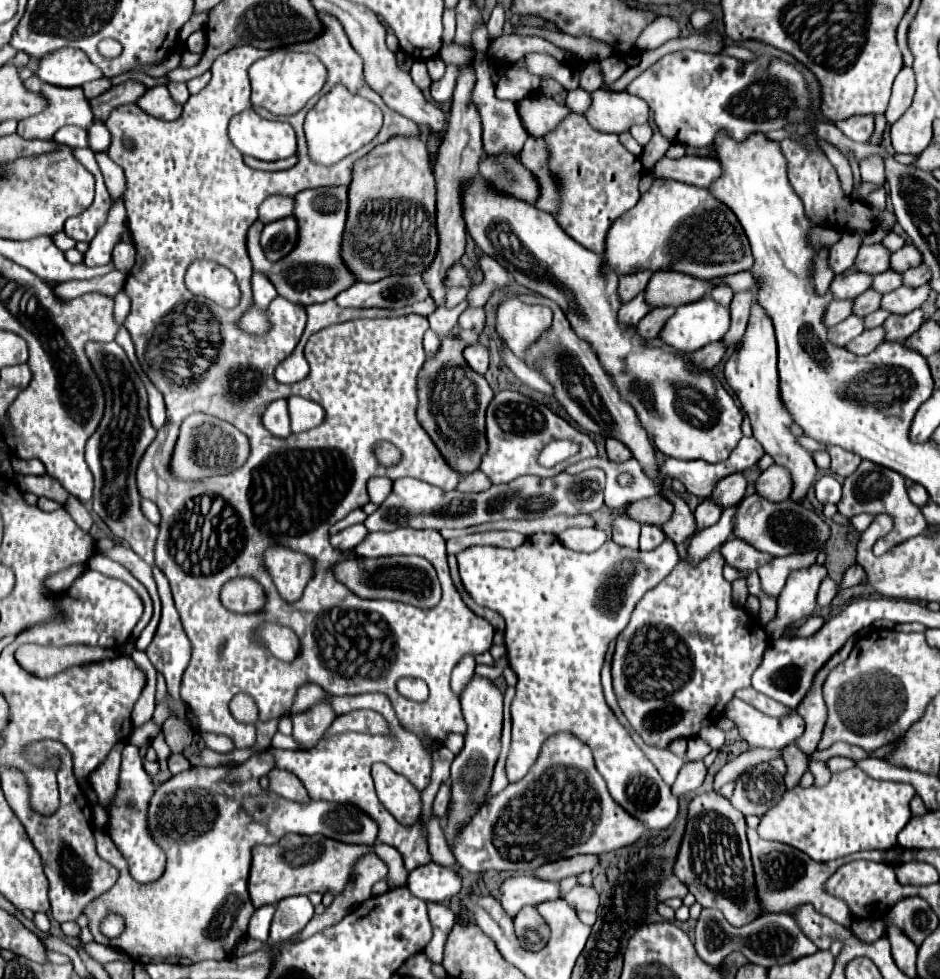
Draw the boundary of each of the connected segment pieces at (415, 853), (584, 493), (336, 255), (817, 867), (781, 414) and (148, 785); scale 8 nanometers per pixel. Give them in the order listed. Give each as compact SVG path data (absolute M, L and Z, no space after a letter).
M362 693L362 695L342 695L342 697L332 697L332 707L336 715L344 715L354 709L372 709L384 719L388 719L388 725L392 727L392 739L380 739L378 735L356 735L356 733L344 733L344 735L330 735L322 741L318 741L316 747L304 749L304 751L284 751L284 749L272 749L274 759L278 767L284 767L286 771L292 771L302 785L306 787L310 799L328 799L328 801L338 801L338 803L354 803L360 807L364 813L372 815L378 823L378 841L396 847L402 857L404 857L404 867L412 871L416 865L424 865L430 861L428 845L420 835L420 823L416 827L402 827L378 801L374 783L370 777L370 767L376 761L386 763L392 771L404 775L410 779L410 783L416 789L424 789L430 779L430 765L432 759L430 755L424 755L424 747L420 747L420 739L408 731L396 717L392 703L388 695L384 693Z
M588 469L578 475L560 473L552 479L536 479L532 475L524 475L520 479L510 481L508 485L492 485L482 493L460 493L460 491L442 491L424 481L416 481L412 477L402 477L394 481L392 493L386 501L366 517L362 509L352 511L338 523L330 527L330 535L354 525L364 523L368 531L394 531L400 527L412 529L442 529L442 527L472 527L498 519L532 519L532 517L554 517L554 515L580 515L594 513L602 507L602 491L604 491L604 471Z
M340 185L300 191L296 195L294 217L300 223L300 243L296 245L296 251L292 251L292 255L288 255L288 259L282 259L280 263L268 263L268 259L264 259L260 247L260 231L264 227L262 221L256 221L250 227L248 255L252 259L252 265L256 271L264 271L264 275L272 279L278 295L286 297L292 303L312 305L330 301L358 281L342 259L342 237L348 219L348 187Z
M748 829L748 841L750 841L750 851L752 851L754 871L756 871L756 887L760 891L760 899L764 899L764 907L768 907L768 913L784 913L784 911L788 913L788 911L792 911L792 907L796 907L800 903L812 903L816 907L816 911L822 911L824 915L828 915L830 919L834 919L840 925L848 925L850 907L846 901L840 901L826 891L826 881L836 873L836 869L842 863L848 863L856 857L866 857L866 851L848 855L842 859L818 863L818 861L812 861L806 853L802 853L790 845L784 845L778 841L764 841L756 833L756 829Z
M756 301L752 305L748 329L746 329L742 341L738 343L736 351L732 353L732 357L724 365L724 377L726 377L728 385L734 389L736 397L740 399L742 409L750 417L754 437L758 439L758 443L764 447L764 451L768 455L774 457L774 461L778 465L784 465L784 467L788 467L792 471L792 477L796 479L796 489L792 491L790 499L792 501L804 499L808 487L816 479L818 467L816 467L812 455L798 443L796 435L790 431L790 425L794 421L792 421L792 415L788 413L786 405L782 403L782 397L780 397L780 387L778 387L780 379L778 379L778 369L776 369L774 327L772 327L772 321L768 319L768 315L764 315L764 309Z
M150 719L140 727L134 727L130 733L130 739L122 751L122 767L118 777L118 789L114 797L110 799L106 811L108 811L108 835L112 837L114 845L122 853L122 857L128 861L130 875L138 883L152 883L164 875L166 867L166 853L164 849L152 839L152 833L148 829L148 805L154 795L154 783L150 775L144 771L142 757L138 753L138 747L146 747L152 743L152 739L158 735L158 725Z

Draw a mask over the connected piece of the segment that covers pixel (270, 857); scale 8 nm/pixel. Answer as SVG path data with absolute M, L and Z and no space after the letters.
M286 835L276 845L254 847L252 869L248 879L252 905L256 909L264 905L276 905L284 897L308 895L312 891L318 891L318 893L330 891L332 895L340 895L346 889L348 881L352 879L352 871L356 863L368 853L374 853L374 845L340 843L324 835L312 835L312 837Z

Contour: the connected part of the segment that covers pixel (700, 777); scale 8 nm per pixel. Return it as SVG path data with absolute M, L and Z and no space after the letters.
M688 761L682 769L680 775L676 779L676 783L672 785L672 793L676 797L682 797L686 793L690 793L692 789L698 789L702 785L706 777L706 767L702 761Z

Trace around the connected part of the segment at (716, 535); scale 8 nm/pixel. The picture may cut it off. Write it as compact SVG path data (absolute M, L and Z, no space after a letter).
M736 505L726 507L722 511L722 517L716 525L706 527L704 531L698 531L690 543L688 543L688 557L686 563L690 567L698 567L712 551L720 549L722 543L728 541L728 537L734 533L734 517L736 517Z

